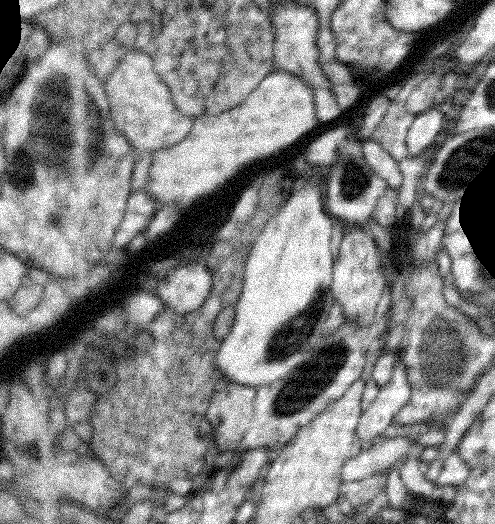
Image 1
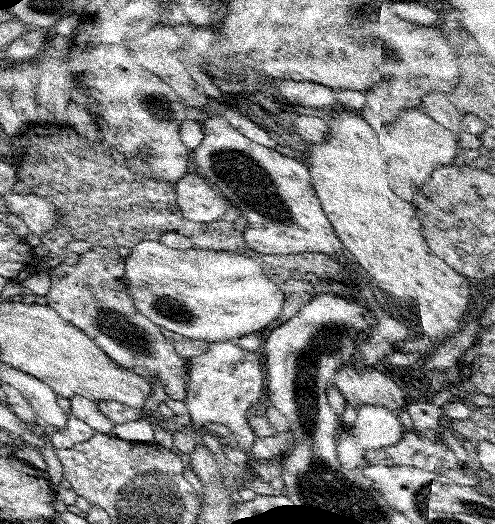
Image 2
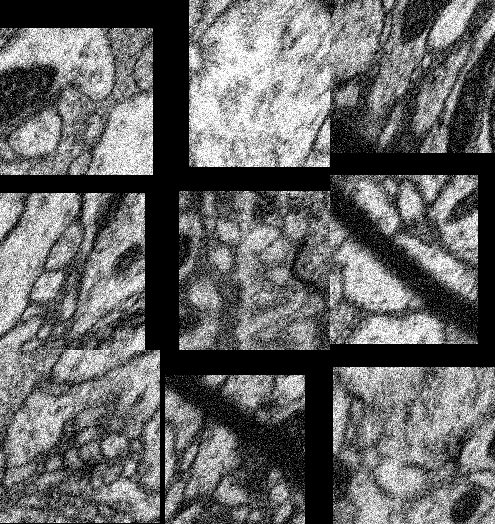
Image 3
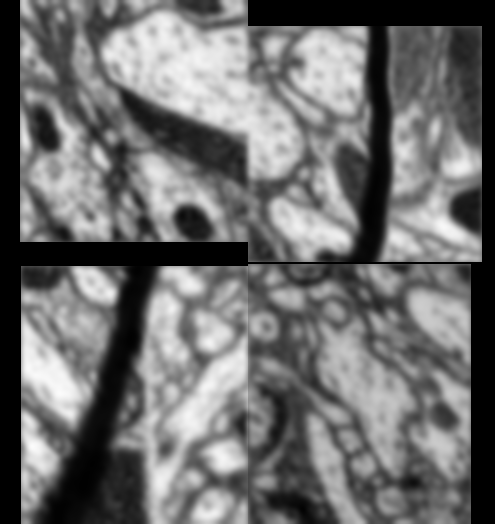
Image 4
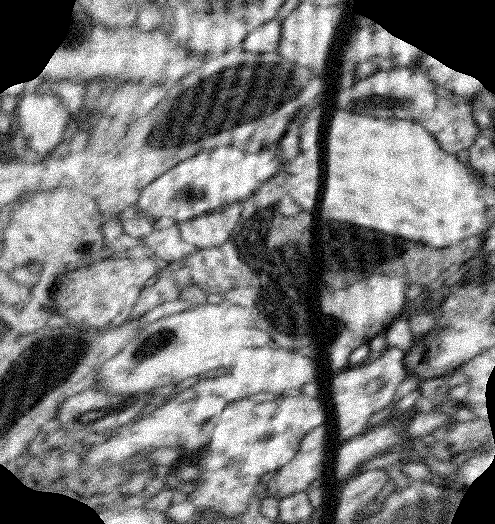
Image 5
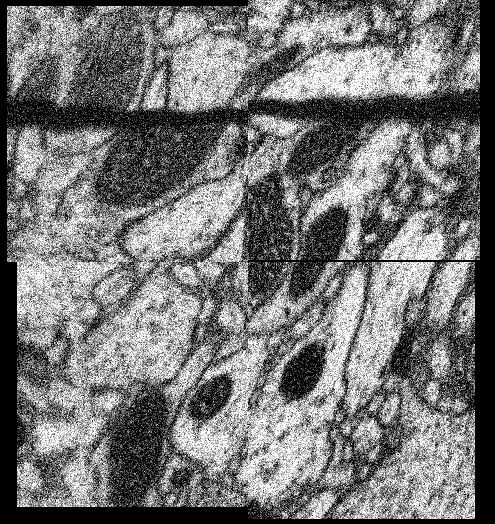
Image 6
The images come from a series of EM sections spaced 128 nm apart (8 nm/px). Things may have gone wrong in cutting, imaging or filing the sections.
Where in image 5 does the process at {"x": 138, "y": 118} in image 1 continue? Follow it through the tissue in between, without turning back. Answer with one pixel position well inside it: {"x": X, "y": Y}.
{"x": 316, "y": 38}

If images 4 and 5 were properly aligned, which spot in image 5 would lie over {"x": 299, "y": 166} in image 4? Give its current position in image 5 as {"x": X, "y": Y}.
{"x": 281, "y": 127}

